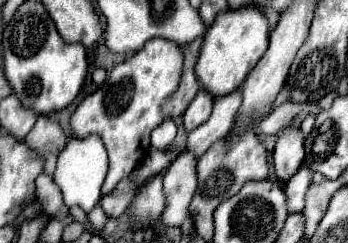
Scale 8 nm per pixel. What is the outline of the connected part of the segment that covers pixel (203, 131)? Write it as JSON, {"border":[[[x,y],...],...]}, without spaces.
{"border":[[[235,90],[229,96],[215,98],[213,114],[211,118],[199,126],[195,132],[187,134],[187,152],[191,152],[195,158],[201,158],[203,152],[207,152],[219,138],[227,136],[229,130],[235,124],[235,112],[241,106],[241,92]]]}

